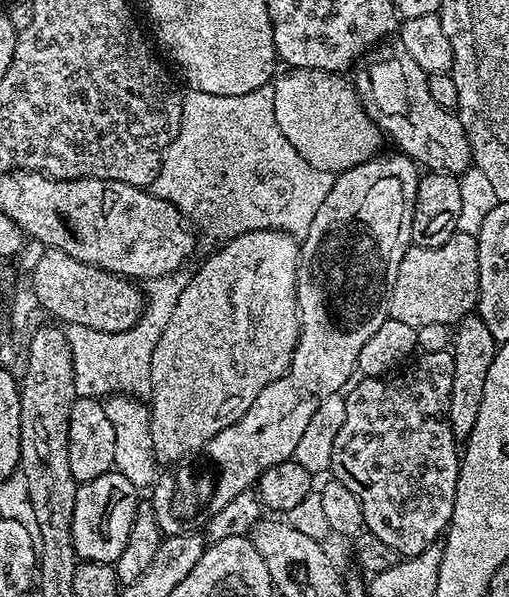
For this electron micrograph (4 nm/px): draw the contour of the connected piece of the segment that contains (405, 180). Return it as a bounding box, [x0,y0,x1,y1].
[151,154,419,537]

